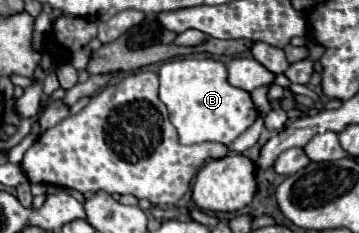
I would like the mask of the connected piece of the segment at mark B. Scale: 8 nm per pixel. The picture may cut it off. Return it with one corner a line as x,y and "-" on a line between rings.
176,59
168,61
158,71
160,99
168,107
170,121
178,129
184,145
216,141
230,145
256,119
256,107
248,91
228,83
228,71
216,59

